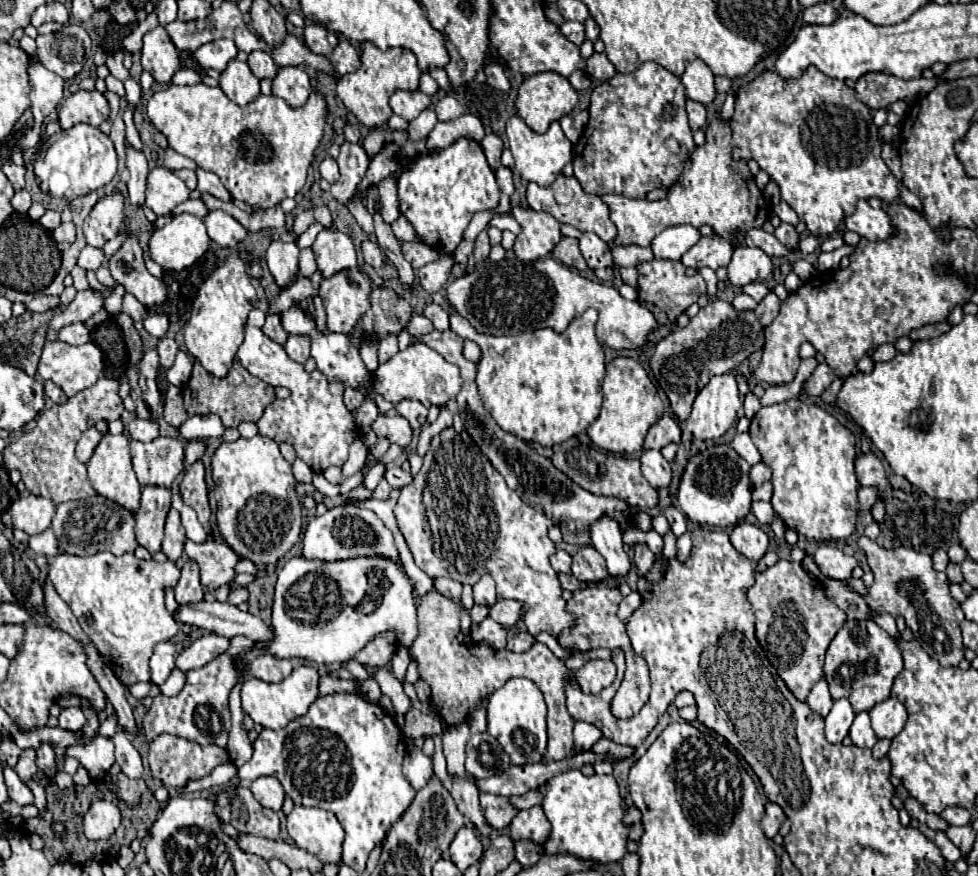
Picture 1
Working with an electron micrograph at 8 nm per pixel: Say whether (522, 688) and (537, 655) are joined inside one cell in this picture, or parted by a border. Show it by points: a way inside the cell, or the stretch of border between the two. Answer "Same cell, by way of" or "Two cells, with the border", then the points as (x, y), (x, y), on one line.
Two cells, with the border (489, 696), (496, 689), (504, 686), (505, 682), (511, 678), (525, 677), (537, 684), (539, 690), (543, 693), (548, 708), (548, 746), (546, 755)

